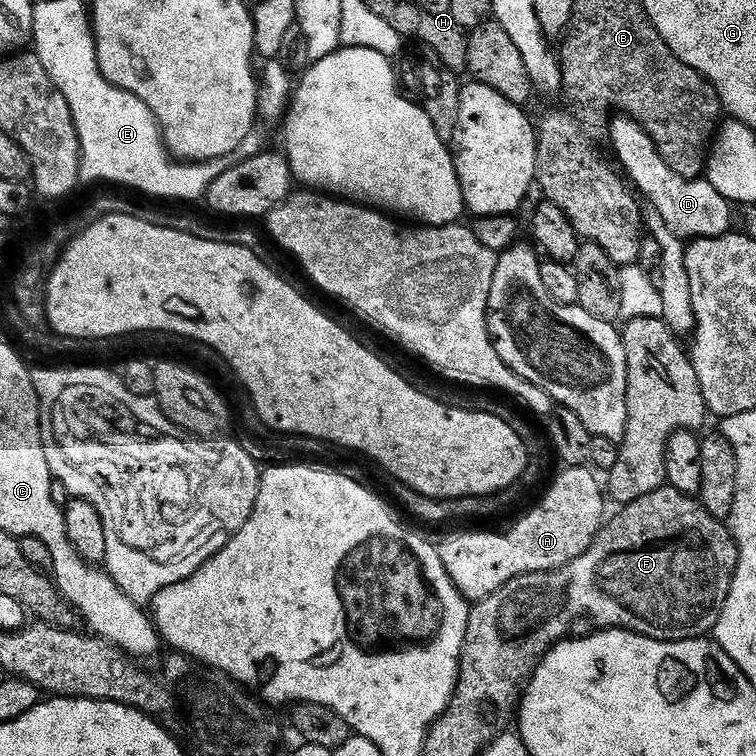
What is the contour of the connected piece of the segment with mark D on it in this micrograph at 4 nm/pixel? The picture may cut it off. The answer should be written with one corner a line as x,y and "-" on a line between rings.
620,114
617,117
608,128
608,134
612,138
612,148
616,151
621,164
619,167
626,176
628,171
627,179
631,187
652,203
651,211
662,214
662,222
670,226
675,236
687,238
689,241
729,235
733,231
733,205
729,204
726,198
722,198
722,194
718,194
714,186
710,186
707,178
687,180
682,178
682,174
674,174
674,170
666,166
662,154
658,154
650,134
644,132
643,126
629,116

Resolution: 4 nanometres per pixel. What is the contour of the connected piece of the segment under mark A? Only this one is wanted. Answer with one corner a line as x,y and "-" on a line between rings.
565,467
548,493
509,532
460,532
439,541
442,566
469,602
490,598
516,576
549,572
578,558
594,542
605,523
606,492
591,467

